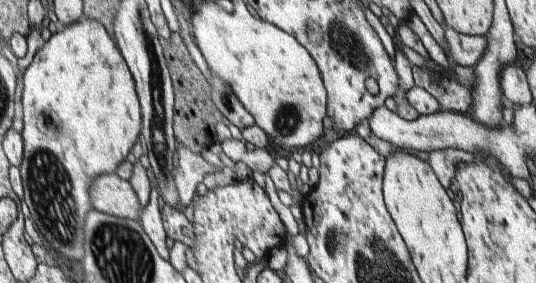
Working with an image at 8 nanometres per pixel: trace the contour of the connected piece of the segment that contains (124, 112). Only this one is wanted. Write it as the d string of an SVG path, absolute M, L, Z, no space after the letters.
M81 17L75 24L64 27L60 31L53 33L47 42L41 43L41 48L34 56L33 62L27 67L23 78L23 130L22 137L24 140L24 157L23 164L20 164L20 175L22 176L22 183L25 190L25 202L31 210L31 218L35 222L35 226L39 228L39 232L45 236L45 240L61 254L67 258L65 265L68 265L72 260L84 260L86 256L85 242L86 232L86 218L91 210L95 210L91 198L91 188L95 180L102 175L113 174L118 170L118 166L123 161L127 160L131 148L135 146L135 140L139 138L139 130L141 128L141 107L139 106L138 92L135 92L134 75L129 74L129 69L126 60L123 60L120 48L115 46L115 42L111 40L111 36L103 25L87 17Z

